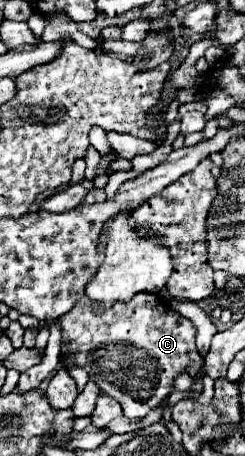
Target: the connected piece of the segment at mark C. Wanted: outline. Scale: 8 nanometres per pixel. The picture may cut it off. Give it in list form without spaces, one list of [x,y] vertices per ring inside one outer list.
[[[139,293],[127,303],[115,303],[111,309],[105,309],[103,313],[93,311],[93,303],[83,297],[75,307],[59,317],[61,325],[61,355],[63,355],[63,369],[67,369],[69,363],[77,367],[85,367],[89,373],[89,379],[97,383],[101,395],[113,397],[125,417],[139,417],[143,419],[151,409],[165,407],[167,397],[173,393],[173,381],[177,375],[187,373],[191,377],[197,375],[197,371],[203,365],[203,357],[197,353],[195,347],[195,327],[189,319],[173,313],[157,295]]]

